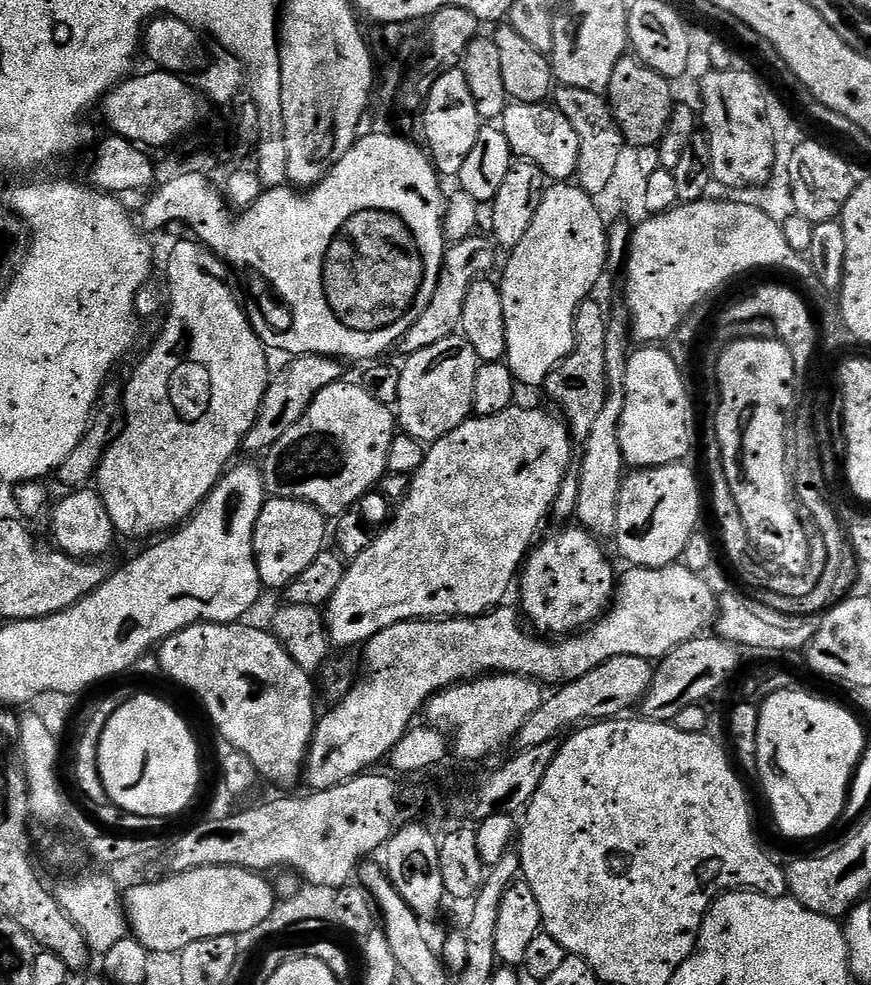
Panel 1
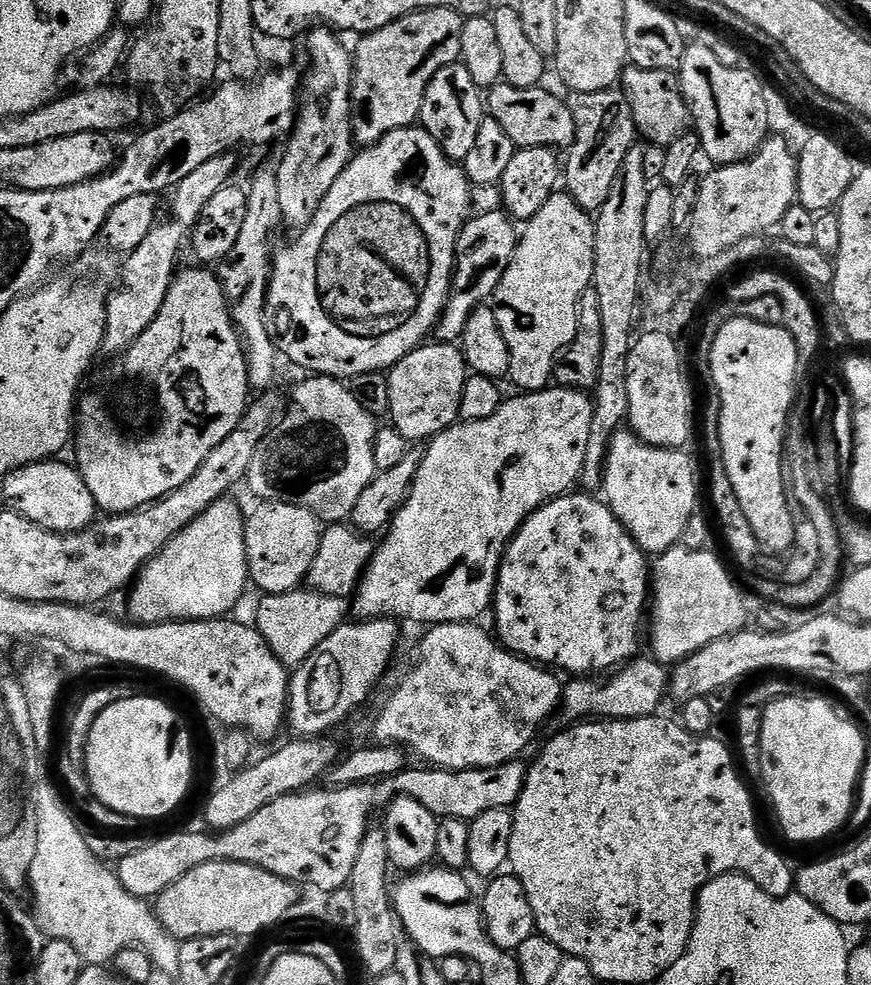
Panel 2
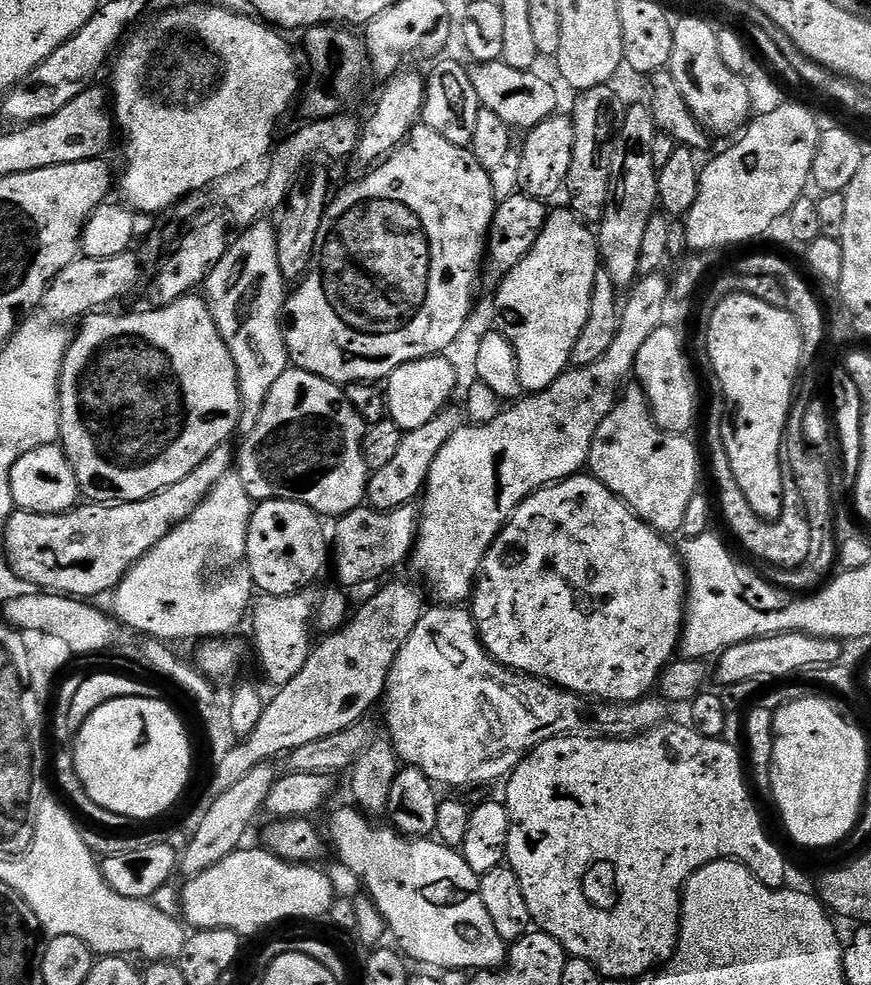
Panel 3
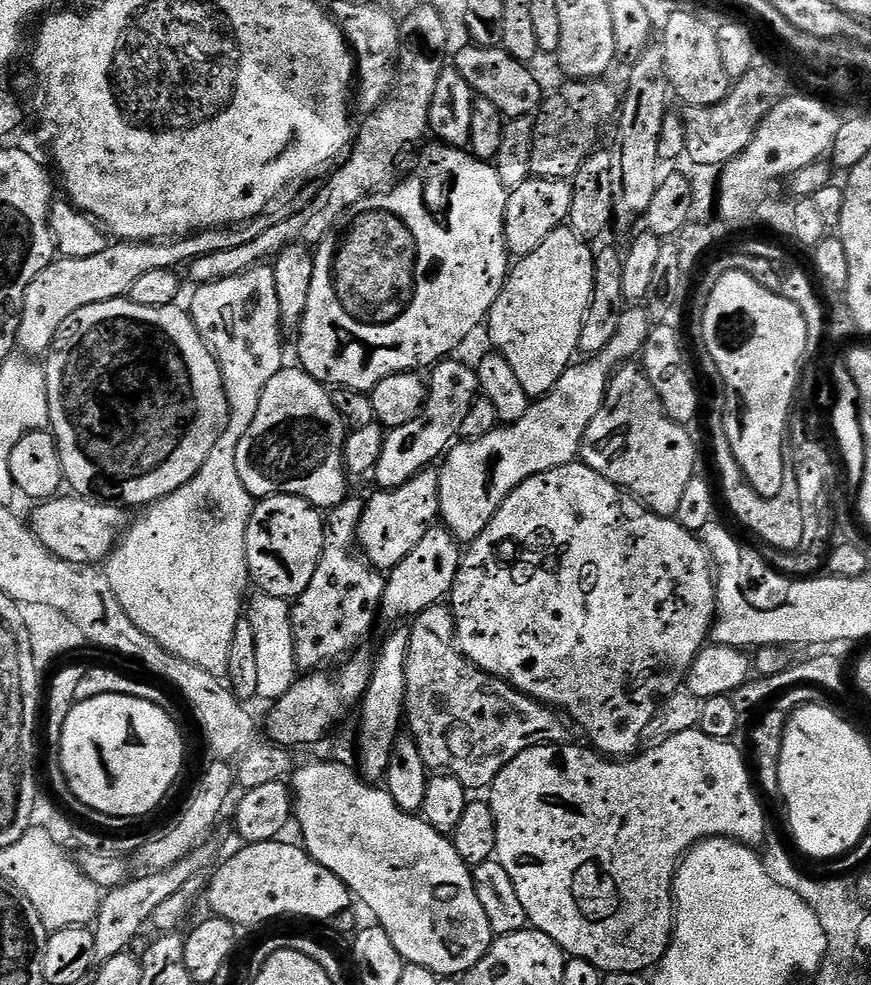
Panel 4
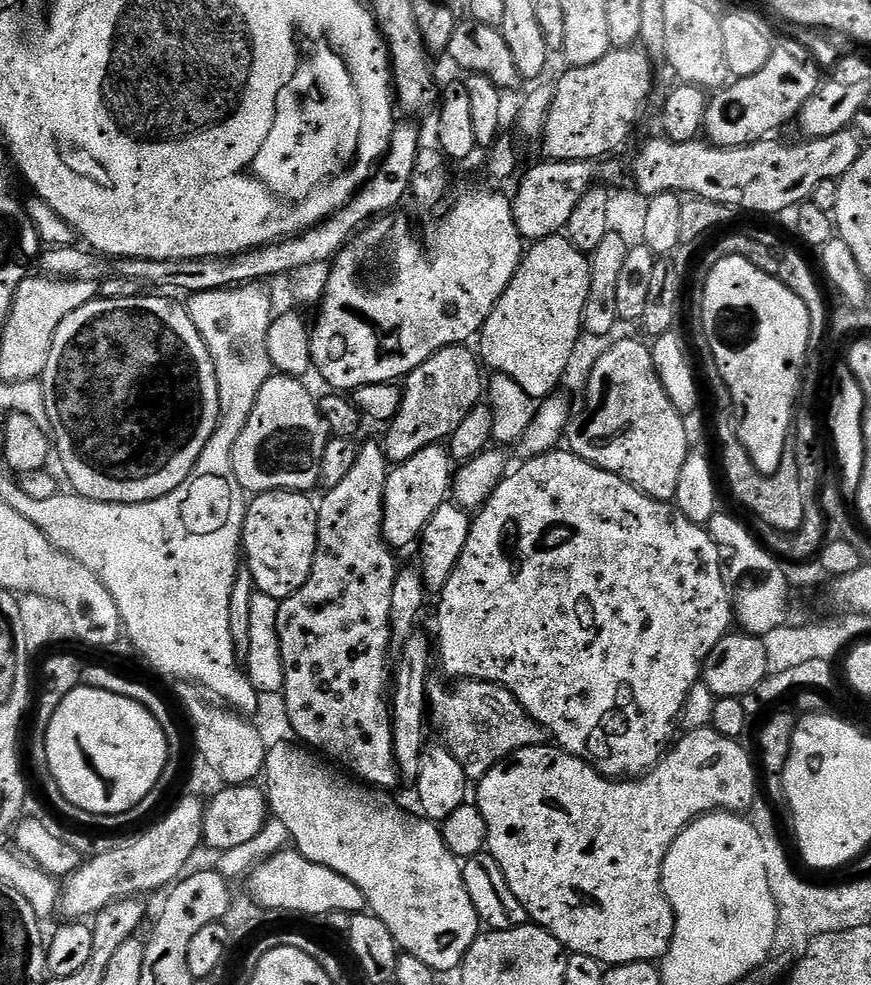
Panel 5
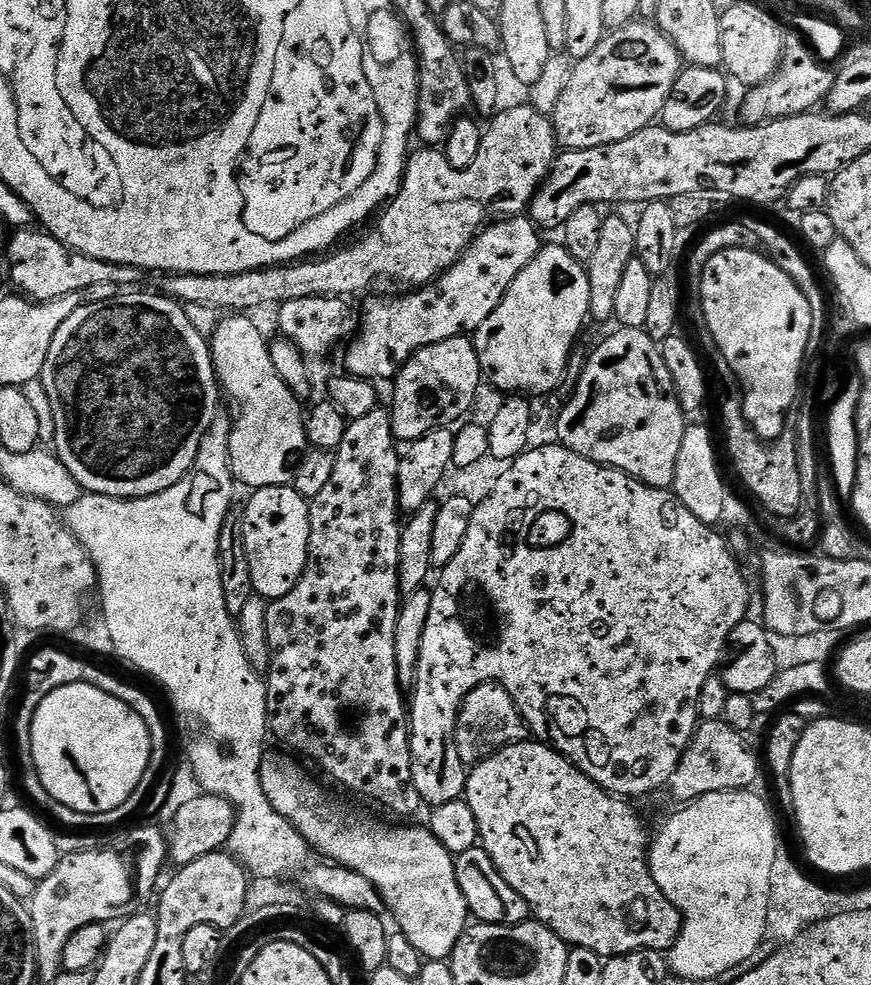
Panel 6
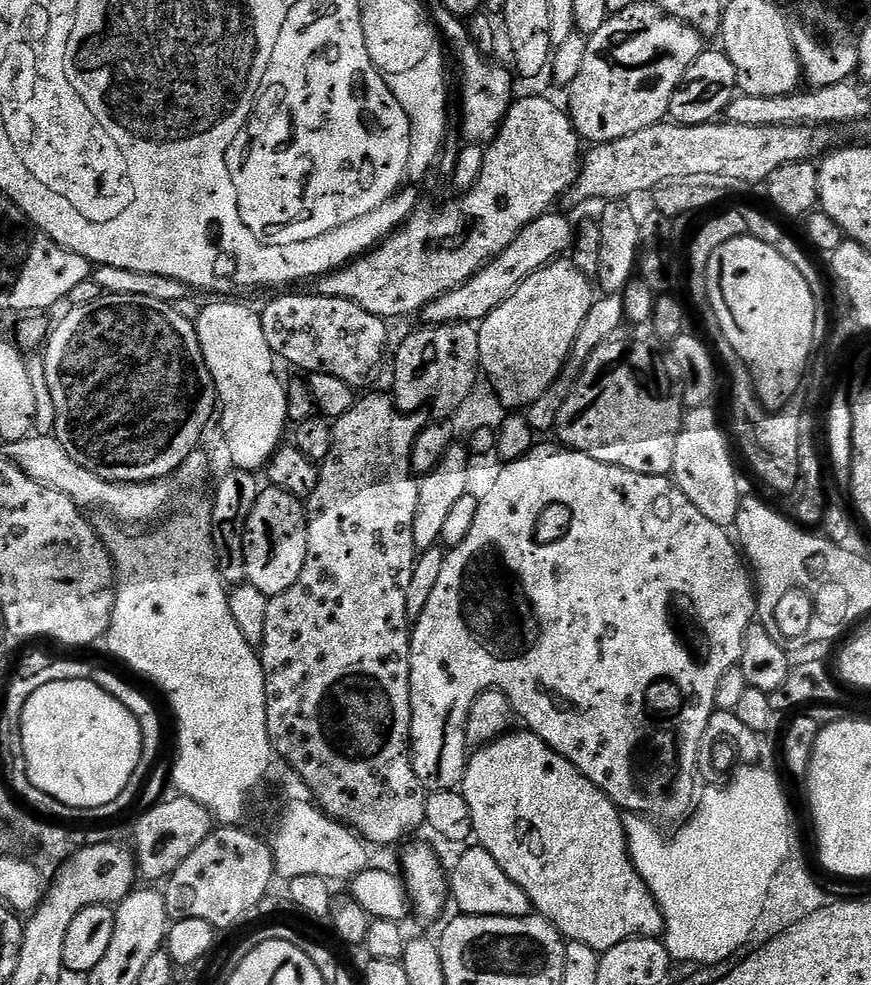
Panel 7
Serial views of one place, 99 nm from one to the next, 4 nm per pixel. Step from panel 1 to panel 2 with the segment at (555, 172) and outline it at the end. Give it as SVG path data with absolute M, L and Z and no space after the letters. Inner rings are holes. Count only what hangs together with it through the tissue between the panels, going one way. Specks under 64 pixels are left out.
M507 82L495 84L486 92L486 112L497 120L516 148L567 150L576 137L574 114L563 99L559 100L554 93L547 92L544 86L515 88Z

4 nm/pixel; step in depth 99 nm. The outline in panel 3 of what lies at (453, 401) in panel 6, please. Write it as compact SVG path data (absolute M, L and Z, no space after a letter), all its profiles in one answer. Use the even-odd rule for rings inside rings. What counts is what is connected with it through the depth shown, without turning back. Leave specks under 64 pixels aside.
M449 406L434 418L430 418L426 426L418 426L418 430L404 433L394 458L389 464L382 466L382 470L369 475L366 500L371 507L377 508L380 512L389 512L398 506L413 503L423 493L424 485L428 482L430 466L434 466L434 458L438 458L438 450L442 450L448 439L462 427L461 413L457 409L456 413L454 408Z

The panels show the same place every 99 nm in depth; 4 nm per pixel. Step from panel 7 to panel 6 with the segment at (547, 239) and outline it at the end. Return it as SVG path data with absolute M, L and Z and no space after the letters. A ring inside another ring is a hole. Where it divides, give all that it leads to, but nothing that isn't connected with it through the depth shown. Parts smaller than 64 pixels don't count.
M527 215L497 220L473 240L458 263L445 272L436 283L409 291L404 294L408 296L402 297L401 300L383 300L382 297L376 296L373 300L366 301L364 313L361 311L358 316L358 335L346 348L348 353L344 356L344 364L348 367L345 368L347 375L373 382L391 381L418 350L434 342L442 342L446 338L474 334L478 326L482 326L482 322L486 322L486 318L490 318L490 314L500 305L514 278L518 278L520 271L530 266L532 259L539 254L542 247L539 235L541 236L541 233Z

